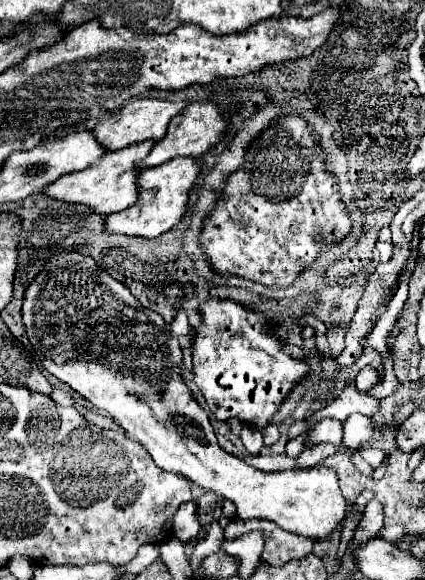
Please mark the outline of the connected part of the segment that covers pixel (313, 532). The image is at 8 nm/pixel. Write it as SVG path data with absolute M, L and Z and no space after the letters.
M58 253L56 257L48 259L46 267L24 291L22 321L26 327L26 335L40 357L40 365L50 375L58 377L74 391L78 391L104 415L118 421L118 425L128 433L130 439L146 447L160 469L182 475L202 489L230 499L236 505L236 513L240 519L268 519L284 531L308 537L312 541L328 541L332 531L356 511L356 507L348 503L340 493L336 471L328 467L312 467L304 471L294 469L266 473L224 451L218 445L208 413L200 409L190 389L178 375L182 349L178 339L170 335L166 321L154 311L146 313L146 307L140 305L130 289L110 277L104 269L94 265L94 259L90 259L88 255L80 255L80 273L68 275L66 267L70 265L72 253Z

